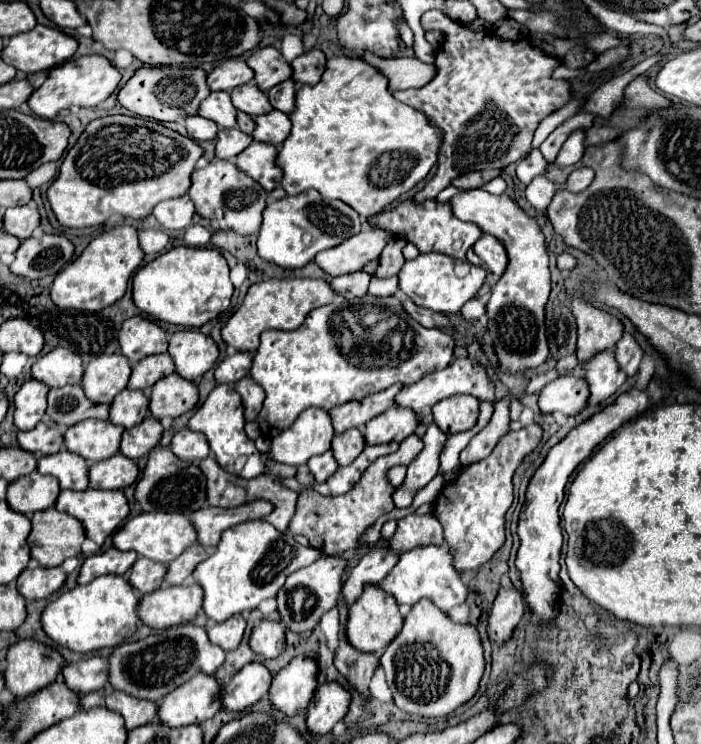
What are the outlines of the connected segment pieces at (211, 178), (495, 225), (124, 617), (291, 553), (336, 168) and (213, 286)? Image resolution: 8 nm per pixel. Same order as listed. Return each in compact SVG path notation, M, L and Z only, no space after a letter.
M209 162L203 170L195 170L191 176L189 196L195 204L199 216L217 222L221 230L233 230L241 236L257 234L261 228L261 214L265 210L267 192L259 182L247 176L243 170L235 168L233 162Z
M481 188L461 190L449 200L449 204L459 220L475 222L485 234L497 236L507 248L507 270L493 286L491 298L487 302L487 314L491 318L489 334L493 338L501 366L511 374L537 368L549 356L543 316L543 308L551 290L545 236L541 234L537 222L529 218L507 194L495 196Z
M117 574L99 576L85 586L61 594L43 610L43 630L61 646L73 652L95 652L101 648L115 648L131 638L139 626L139 594L127 578Z
M249 520L227 528L217 550L193 572L195 582L205 590L203 610L215 622L223 622L233 614L253 610L263 600L277 596L291 572L309 566L319 556L321 554L315 552L315 548L299 544L295 536L279 532L267 520Z
M333 56L327 60L327 68L323 72L323 78L319 84L315 86L299 86L297 90L297 98L295 98L295 110L293 114L289 116L291 122L293 122L293 128L291 128L291 134L289 138L279 146L279 156L277 156L277 162L283 170L283 188L289 196L297 196L309 188L315 188L317 192L321 192L323 198L337 198L337 200L343 200L345 204L349 204L353 210L357 210L363 218L371 218L375 214L379 214L381 210L385 210L391 202L395 202L401 194L409 192L417 182L421 182L429 170L437 164L439 160L439 146L443 142L443 132L431 124L431 120L427 118L425 112L409 106L409 104L403 104L399 100L393 98L393 94L389 92L387 88L387 78L373 66L369 66L365 60L361 58L347 58L347 56Z
M175 246L141 266L133 276L133 300L141 312L185 328L199 328L225 312L231 304L231 296L229 266L217 248Z

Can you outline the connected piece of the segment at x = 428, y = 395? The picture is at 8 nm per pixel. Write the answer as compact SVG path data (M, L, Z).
M457 358L457 360L453 360L447 368L431 372L423 380L405 386L399 392L399 396L395 396L395 402L399 406L405 406L405 408L411 408L411 410L419 412L423 406L435 406L439 400L449 398L453 394L471 394L471 396L475 396L479 400L495 402L495 384L487 376L485 366L477 358Z

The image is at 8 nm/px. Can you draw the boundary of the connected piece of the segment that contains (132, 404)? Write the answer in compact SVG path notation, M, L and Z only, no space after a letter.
M123 390L119 396L115 396L111 404L109 420L123 428L131 428L141 424L149 416L149 396L139 390Z

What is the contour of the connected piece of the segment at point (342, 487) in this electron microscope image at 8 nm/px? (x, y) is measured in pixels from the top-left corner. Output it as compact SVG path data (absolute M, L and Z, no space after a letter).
M389 442L389 444L377 444L377 446L365 446L365 450L349 464L339 468L331 478L327 478L323 484L313 484L315 490L323 496L339 496L343 492L349 492L355 486L355 480L359 480L361 472L377 458L389 452L395 452L397 442Z

